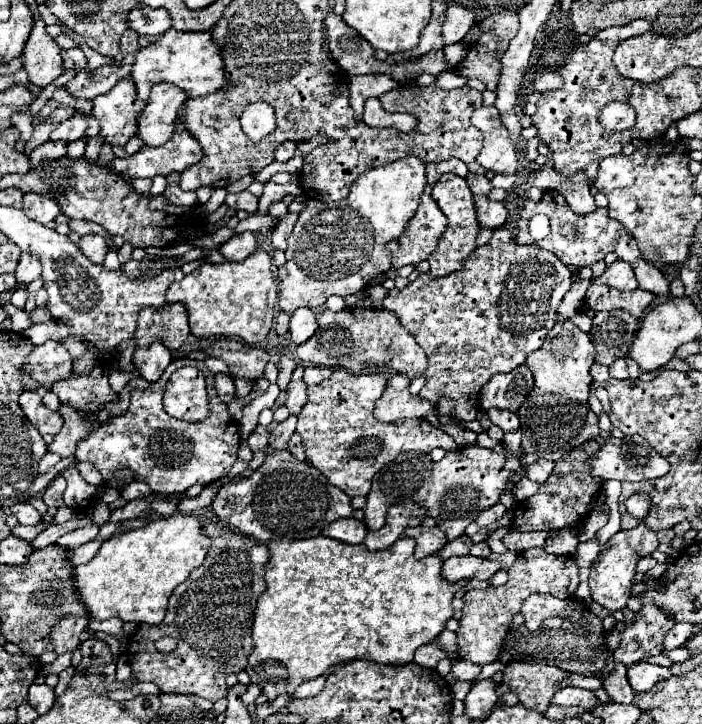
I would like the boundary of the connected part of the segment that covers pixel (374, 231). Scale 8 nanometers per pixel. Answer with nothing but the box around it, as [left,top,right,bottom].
[279,157,427,315]

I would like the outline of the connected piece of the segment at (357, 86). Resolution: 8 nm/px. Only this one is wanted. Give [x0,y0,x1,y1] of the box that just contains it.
[349,75,397,121]

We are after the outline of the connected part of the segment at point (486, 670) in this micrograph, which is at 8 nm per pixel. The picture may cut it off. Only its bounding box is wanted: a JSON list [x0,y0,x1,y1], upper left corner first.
[477,660,507,681]

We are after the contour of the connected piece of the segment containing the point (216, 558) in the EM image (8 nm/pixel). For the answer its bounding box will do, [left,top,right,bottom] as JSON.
[127,523,269,701]

